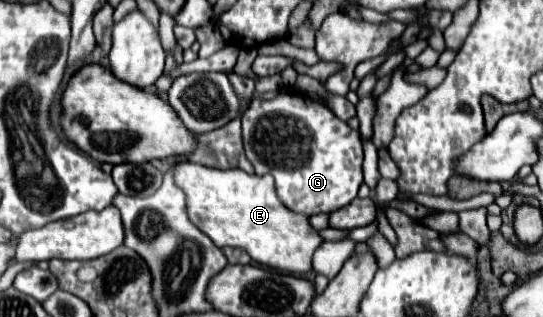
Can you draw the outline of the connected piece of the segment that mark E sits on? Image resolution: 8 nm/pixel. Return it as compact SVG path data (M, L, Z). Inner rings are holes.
M185 162L175 168L175 184L187 196L187 212L191 222L219 248L241 248L253 262L291 274L305 274L313 270L311 258L323 238L309 224L307 214L299 214L283 206L275 192L271 174L257 176L239 168L215 170Z

